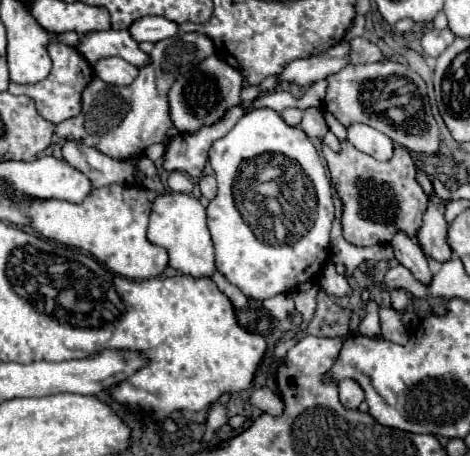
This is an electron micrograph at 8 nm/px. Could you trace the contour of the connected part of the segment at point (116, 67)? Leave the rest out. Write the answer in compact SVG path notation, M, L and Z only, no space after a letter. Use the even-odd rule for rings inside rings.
M101 58L95 64L95 74L107 84L129 86L137 78L139 70L129 62L125 62L123 58Z

